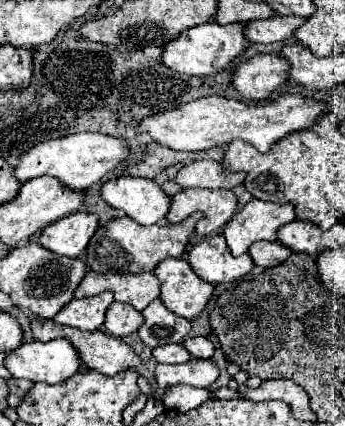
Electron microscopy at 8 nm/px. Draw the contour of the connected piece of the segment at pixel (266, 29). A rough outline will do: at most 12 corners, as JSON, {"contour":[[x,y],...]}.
{"contour":[[269,17],[245,23],[253,43],[293,37],[305,17]]}

